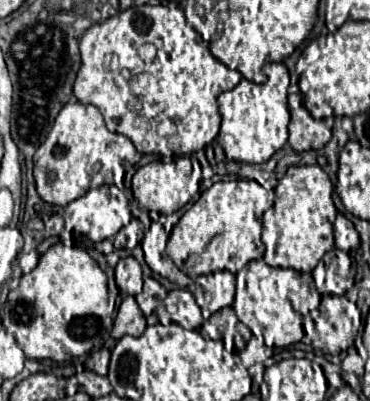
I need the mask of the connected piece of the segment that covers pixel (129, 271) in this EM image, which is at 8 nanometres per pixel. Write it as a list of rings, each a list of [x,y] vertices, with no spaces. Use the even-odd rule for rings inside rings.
[[[129,256],[129,258],[121,258],[119,264],[115,266],[115,282],[121,294],[129,294],[135,296],[141,292],[143,288],[143,278],[141,278],[141,266],[139,262]]]

